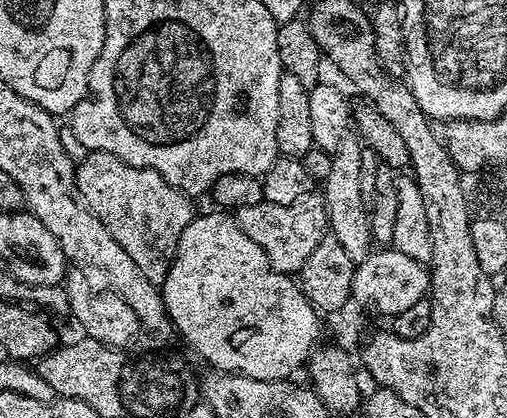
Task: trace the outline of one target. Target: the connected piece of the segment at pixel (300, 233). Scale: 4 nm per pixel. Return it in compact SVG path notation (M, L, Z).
M312 191L288 205L259 201L256 205L240 205L237 209L237 220L241 231L265 251L272 269L288 275L298 274L299 269L313 255L317 243L328 236L327 208L322 196Z

